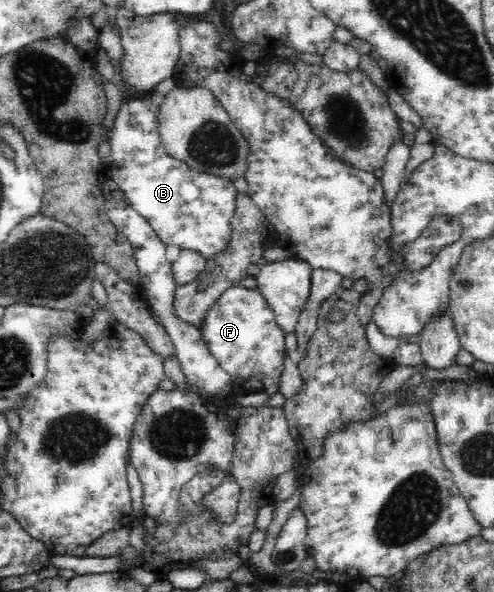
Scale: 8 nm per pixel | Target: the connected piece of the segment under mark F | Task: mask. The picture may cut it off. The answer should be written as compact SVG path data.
M241 285L229 288L209 308L200 332L211 355L231 375L235 392L249 390L249 393L263 392L269 396L279 393L283 360L289 352L285 348L286 333L277 324L273 309L259 289Z

